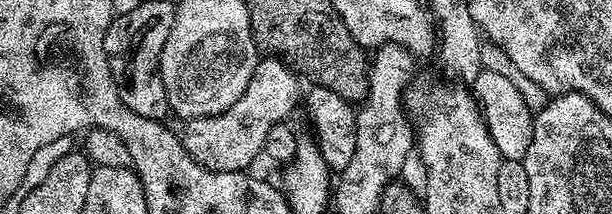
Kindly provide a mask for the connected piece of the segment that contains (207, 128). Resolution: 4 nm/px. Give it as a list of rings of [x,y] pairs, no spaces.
[[[270,55],[265,59],[259,60],[256,71],[246,88],[245,97],[236,99],[233,109],[226,109],[218,114],[217,117],[196,117],[189,122],[190,141],[185,142],[186,150],[189,151],[204,168],[211,171],[220,171],[221,173],[241,173],[249,170],[250,164],[253,163],[254,157],[250,153],[261,154],[265,147],[265,136],[268,135],[269,129],[275,122],[285,122],[288,115],[294,109],[294,104],[299,104],[300,93],[298,97],[298,80],[299,74],[291,69],[288,73],[286,70],[291,66],[288,64],[285,69],[274,69],[274,63],[278,58]]]

